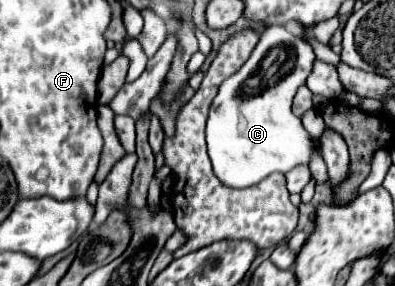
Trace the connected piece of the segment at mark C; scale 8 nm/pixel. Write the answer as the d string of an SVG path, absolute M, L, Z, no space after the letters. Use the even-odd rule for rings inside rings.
M273 25L263 31L257 47L249 55L249 59L241 65L241 69L221 83L219 93L215 95L209 109L205 135L207 135L207 149L209 149L209 159L213 163L213 171L223 185L245 189L263 181L271 173L285 173L291 171L297 163L305 163L305 165L309 163L311 151L319 147L319 141L315 141L303 129L299 117L293 115L291 101L297 89L305 85L309 73L313 71L313 61L315 61L315 53L307 41L289 33L283 25Z

